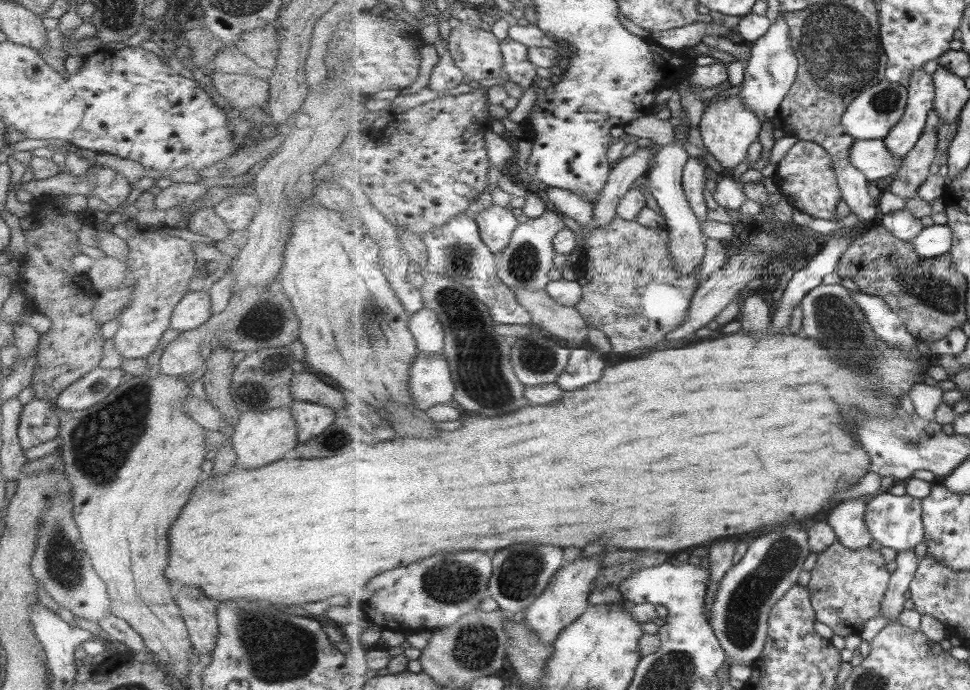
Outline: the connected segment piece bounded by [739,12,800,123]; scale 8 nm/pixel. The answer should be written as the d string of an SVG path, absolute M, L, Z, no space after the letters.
M784 12L779 14L779 18L772 22L767 34L754 42L751 48L752 57L745 64L745 75L741 82L742 90L739 96L748 107L752 108L752 111L756 112L756 115L759 115L763 122L777 123L779 107L782 106L783 100L786 99L791 87L798 79L800 67L798 53L792 44L790 26L787 25Z

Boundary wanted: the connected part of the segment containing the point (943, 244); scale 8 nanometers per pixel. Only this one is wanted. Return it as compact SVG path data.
M947 224L927 227L913 241L915 252L925 258L943 256L953 249L953 230Z

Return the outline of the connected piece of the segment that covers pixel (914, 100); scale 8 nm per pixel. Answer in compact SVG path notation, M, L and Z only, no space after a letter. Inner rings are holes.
M921 67L914 72L908 91L910 92L910 99L905 116L884 139L886 145L902 160L923 136L930 112L935 108L934 75L927 74Z

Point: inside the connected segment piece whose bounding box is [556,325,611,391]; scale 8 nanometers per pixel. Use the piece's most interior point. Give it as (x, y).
(587, 364)

